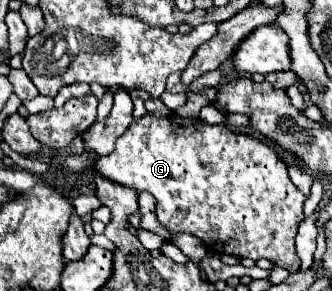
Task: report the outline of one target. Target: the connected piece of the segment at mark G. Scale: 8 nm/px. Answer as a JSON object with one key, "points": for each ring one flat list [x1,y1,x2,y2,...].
{"points":[[145,115,137,121,133,121,129,125,129,129,117,139,115,143,115,151,111,155,105,155,97,161,95,171,101,171,101,175,105,175,107,179,113,179,125,187,131,187,135,191,149,191,155,199,157,199,157,219,163,227,167,227,171,233,189,233,195,235,197,239,201,239,201,243,215,251,215,253,225,253,225,255,235,255,235,257,251,257,253,261,259,259,269,259,273,265,287,269,289,273,299,271,301,267,301,259,297,257,295,251,295,235,297,235,297,227,303,221,303,203,305,203,305,195,291,183,289,173,287,173,287,165,277,157,275,149,271,149,269,145,265,145,263,141,245,135,245,133,235,133,231,131,227,125,209,125,201,119,193,119,193,117,179,117,179,115,171,115,171,117,153,117,153,115]]}

